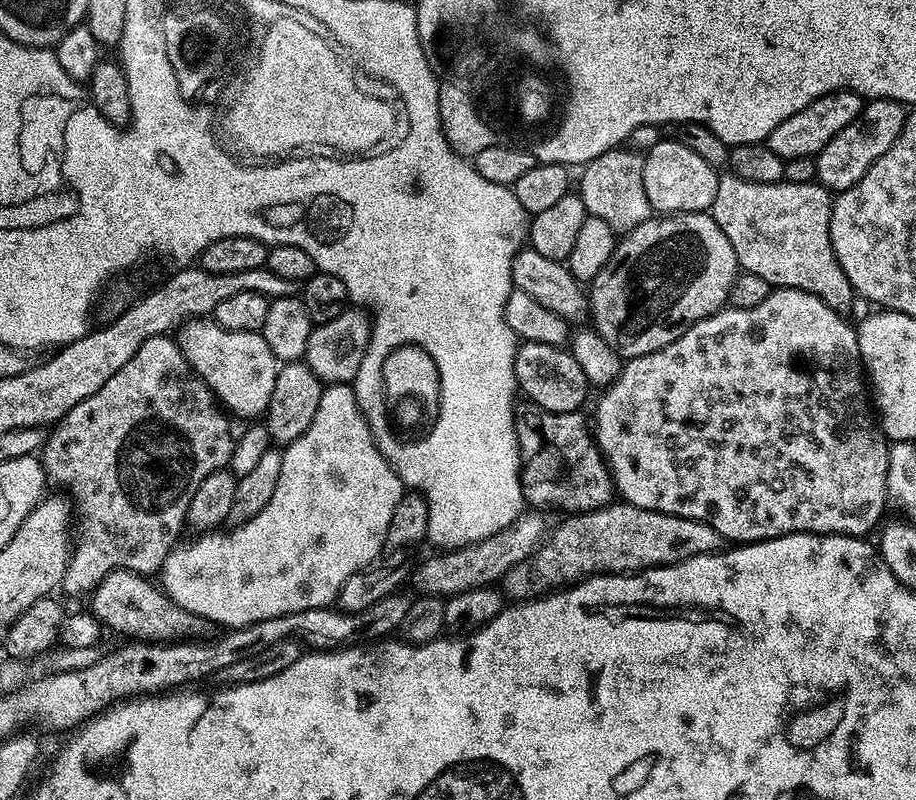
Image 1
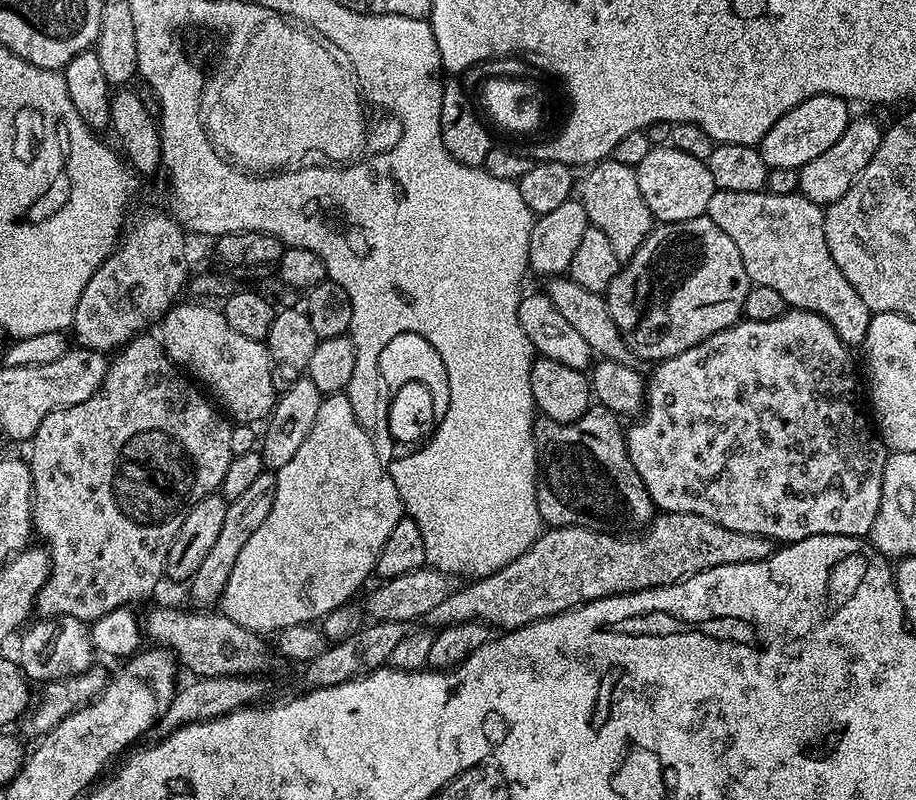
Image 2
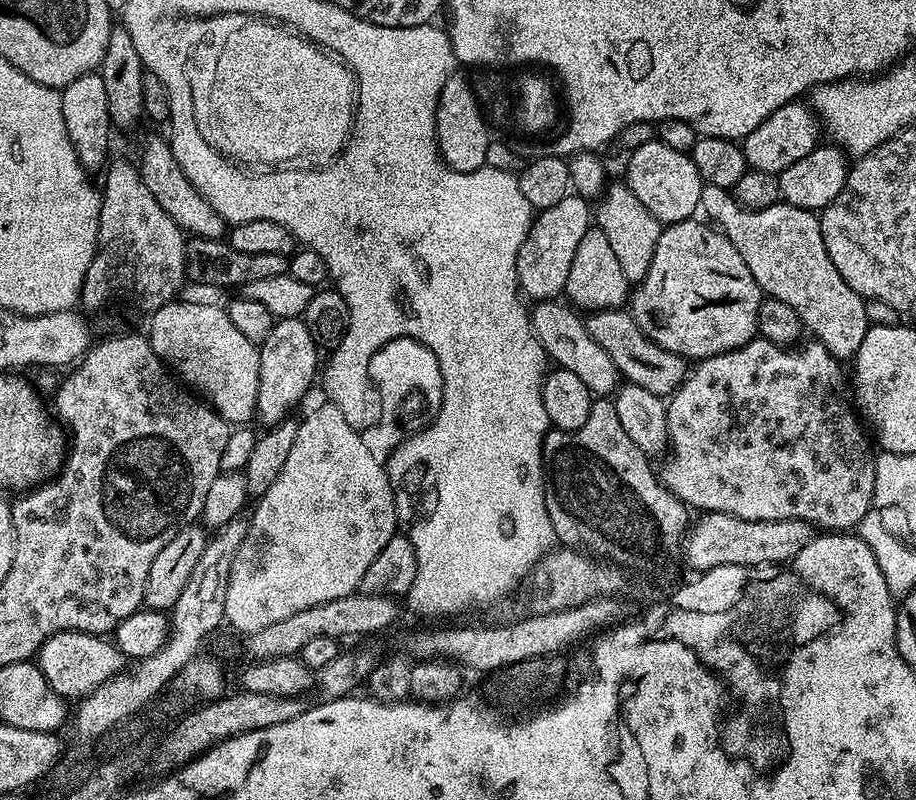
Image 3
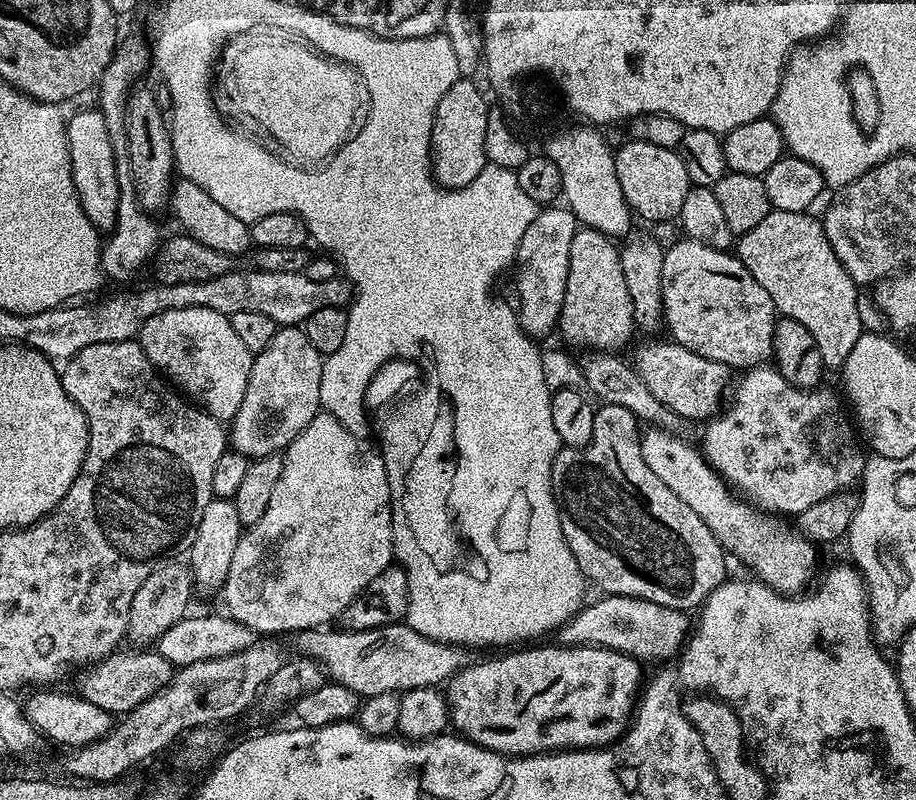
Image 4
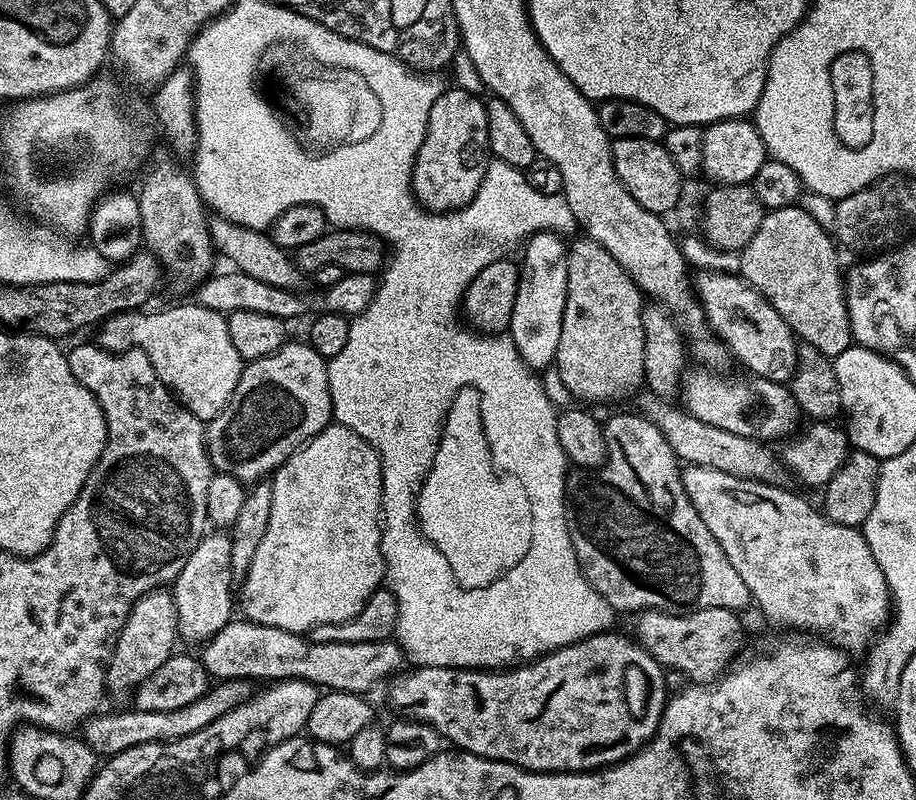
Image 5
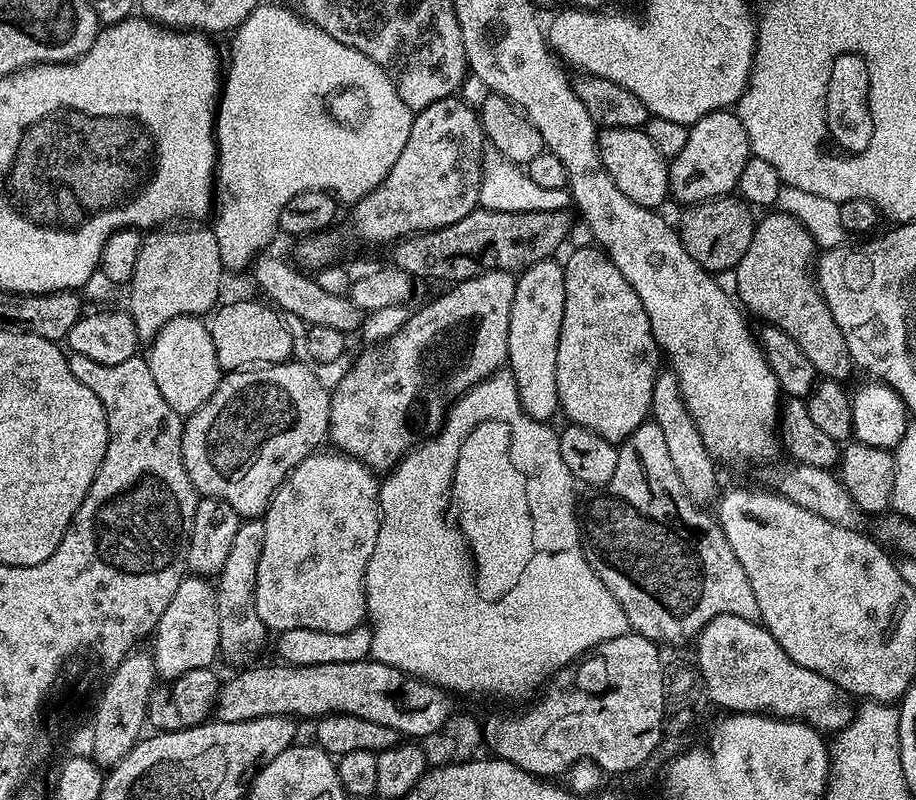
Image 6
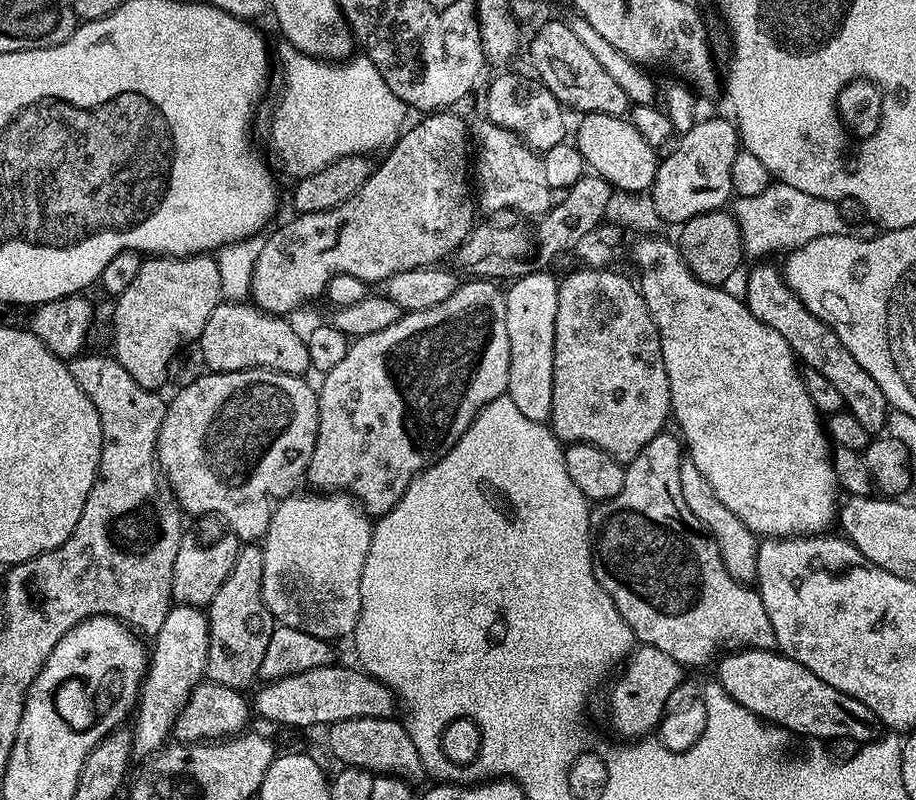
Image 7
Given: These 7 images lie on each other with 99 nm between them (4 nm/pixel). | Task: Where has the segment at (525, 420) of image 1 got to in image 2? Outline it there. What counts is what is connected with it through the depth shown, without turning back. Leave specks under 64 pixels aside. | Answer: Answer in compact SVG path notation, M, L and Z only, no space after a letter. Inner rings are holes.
M589 406L582 418L569 424L537 415L532 421L532 436L536 447L536 497L545 525L640 530L652 520L654 505L638 478L638 470L634 470L634 462L630 462L621 417L609 408Z

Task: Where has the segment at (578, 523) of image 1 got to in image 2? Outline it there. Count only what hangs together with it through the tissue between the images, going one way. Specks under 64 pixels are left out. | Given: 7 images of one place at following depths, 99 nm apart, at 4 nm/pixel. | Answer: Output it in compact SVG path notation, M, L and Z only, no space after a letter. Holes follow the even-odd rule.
M660 512L653 515L649 524L635 534L613 534L599 528L566 526L565 528L549 527L541 531L540 536L522 553L506 566L488 576L473 579L465 588L457 587L446 599L434 606L426 614L423 623L433 630L439 630L451 624L461 624L478 620L487 622L496 630L511 630L569 612L591 600L616 596L619 592L637 592L643 588L661 588L664 584L674 584L714 566L737 564L738 562L756 562L766 558L774 551L773 541L758 534L742 534L739 530L726 530L710 518L685 512Z

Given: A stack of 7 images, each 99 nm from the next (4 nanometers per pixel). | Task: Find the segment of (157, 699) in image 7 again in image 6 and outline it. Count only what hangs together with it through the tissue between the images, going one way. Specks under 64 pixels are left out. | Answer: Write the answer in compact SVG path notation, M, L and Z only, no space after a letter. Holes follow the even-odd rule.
M195 574L185 575L158 622L152 642L152 660L156 663L156 675L161 681L178 678L186 670L212 668L215 665L220 650L220 635L216 589L211 579Z

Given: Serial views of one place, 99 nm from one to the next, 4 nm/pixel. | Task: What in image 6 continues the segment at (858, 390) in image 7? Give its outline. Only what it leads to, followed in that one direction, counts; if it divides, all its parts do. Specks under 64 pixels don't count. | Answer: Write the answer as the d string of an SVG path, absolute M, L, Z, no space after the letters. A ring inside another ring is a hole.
M774 210L763 216L746 254L742 254L742 262L734 269L735 295L760 322L773 324L782 334L790 334L823 379L844 382L854 372L854 365L846 338L842 338L842 330L838 330L838 322L834 322L834 314L830 314L830 306L826 306L824 295L816 285L817 244L806 226L790 213Z

